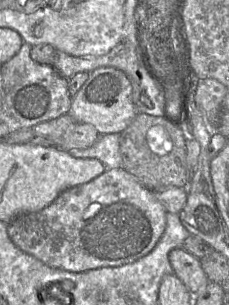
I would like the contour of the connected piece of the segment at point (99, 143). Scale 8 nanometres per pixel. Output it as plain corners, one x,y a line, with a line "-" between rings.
119,134
101,135
91,147
67,152
77,159
97,159
106,169
122,168

